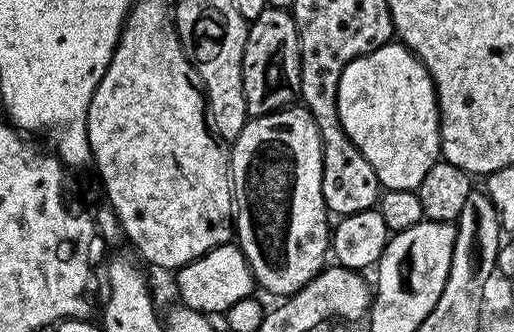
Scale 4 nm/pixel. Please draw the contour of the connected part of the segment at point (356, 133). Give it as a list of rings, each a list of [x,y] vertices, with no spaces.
[[[388,43],[353,59],[341,75],[337,103],[345,135],[369,159],[380,186],[418,190],[425,171],[441,157],[435,84],[418,57],[402,43]]]

